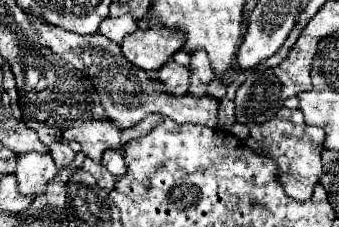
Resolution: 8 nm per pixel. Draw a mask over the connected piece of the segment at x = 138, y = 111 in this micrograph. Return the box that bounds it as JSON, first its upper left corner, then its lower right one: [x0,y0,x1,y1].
[29,16,219,130]

